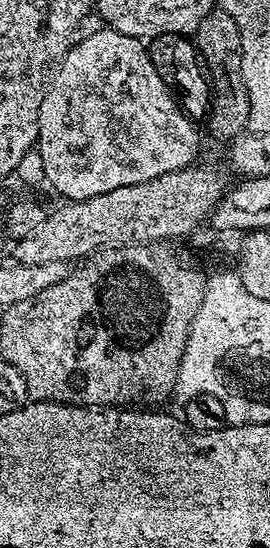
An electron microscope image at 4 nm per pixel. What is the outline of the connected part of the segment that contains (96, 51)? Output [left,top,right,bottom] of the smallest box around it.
[35,26,197,202]

